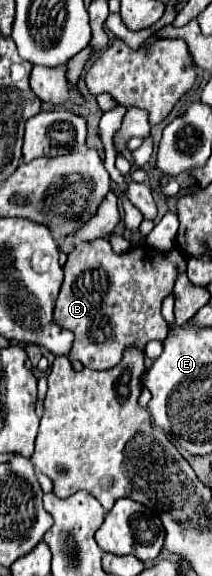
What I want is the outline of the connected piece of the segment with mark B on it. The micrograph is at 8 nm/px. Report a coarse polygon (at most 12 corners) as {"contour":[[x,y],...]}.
{"contour":[[77,242],[53,312],[91,370],[165,340],[177,248]]}

